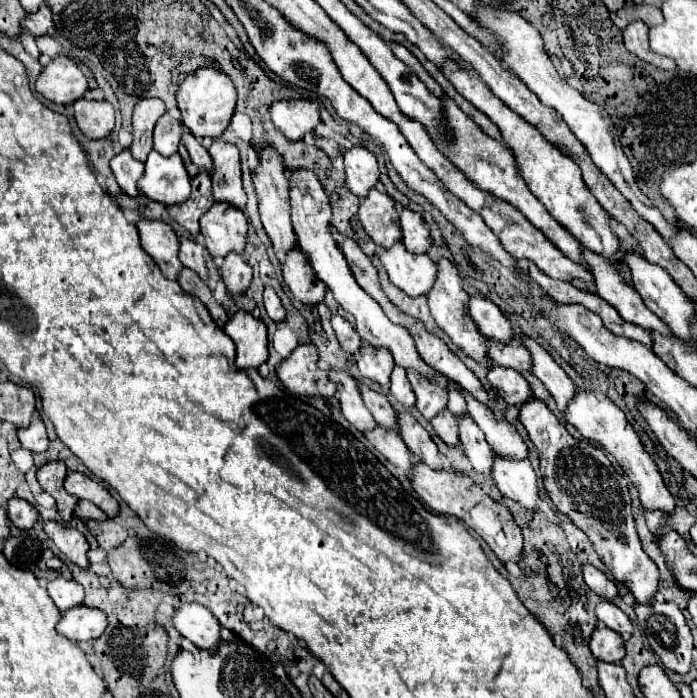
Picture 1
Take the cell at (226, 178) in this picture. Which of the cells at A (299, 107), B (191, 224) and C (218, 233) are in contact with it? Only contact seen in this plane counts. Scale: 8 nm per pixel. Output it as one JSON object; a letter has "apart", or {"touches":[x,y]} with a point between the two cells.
{"A":"apart","B":{"touches":[210,188]},"C":{"touches":[230,204]}}

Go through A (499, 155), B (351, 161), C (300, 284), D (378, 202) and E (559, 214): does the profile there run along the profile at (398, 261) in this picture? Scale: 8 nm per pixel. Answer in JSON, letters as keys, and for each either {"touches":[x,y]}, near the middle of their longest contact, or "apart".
{"A":"apart","B":"apart","C":"apart","D":{"touches":[389,247]},"E":"apart"}

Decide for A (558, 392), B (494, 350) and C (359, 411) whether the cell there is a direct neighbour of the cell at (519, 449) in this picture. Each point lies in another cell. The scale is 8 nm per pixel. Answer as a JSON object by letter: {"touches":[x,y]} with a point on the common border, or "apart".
{"A":"apart","B":"apart","C":"apart"}

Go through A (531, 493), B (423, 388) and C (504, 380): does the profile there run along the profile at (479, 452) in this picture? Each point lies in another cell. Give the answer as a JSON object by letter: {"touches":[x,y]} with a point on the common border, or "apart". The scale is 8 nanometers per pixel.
{"A":{"touches":[492,465]},"B":"apart","C":"apart"}

